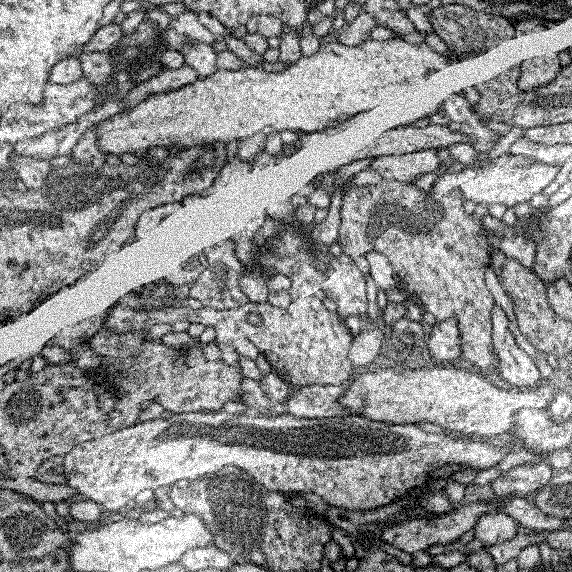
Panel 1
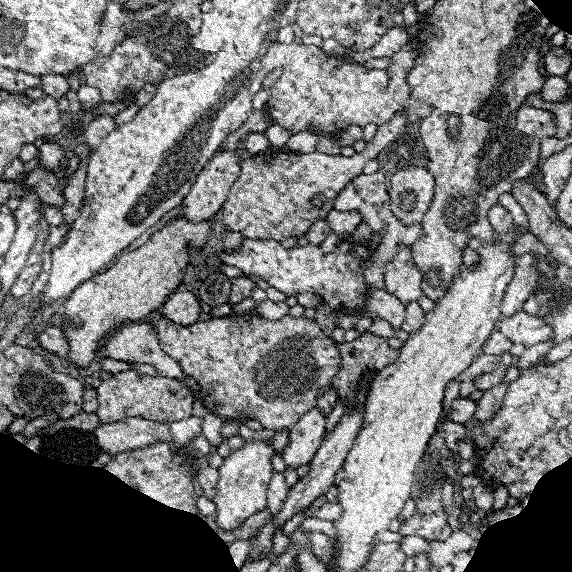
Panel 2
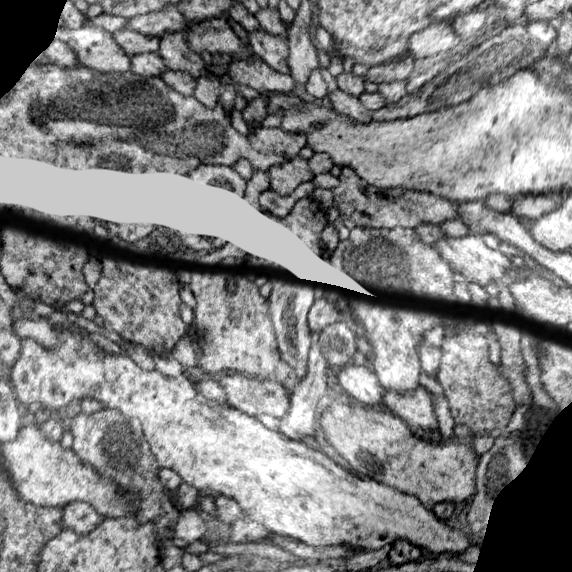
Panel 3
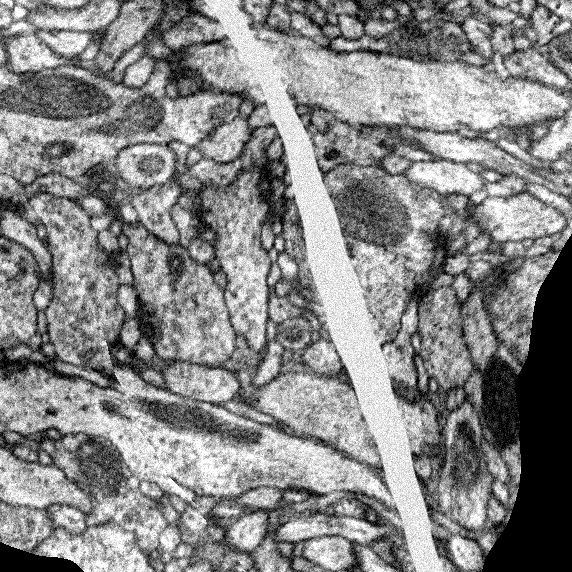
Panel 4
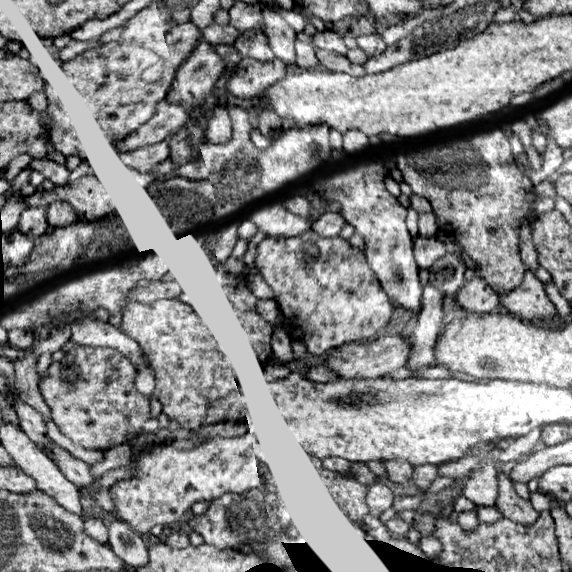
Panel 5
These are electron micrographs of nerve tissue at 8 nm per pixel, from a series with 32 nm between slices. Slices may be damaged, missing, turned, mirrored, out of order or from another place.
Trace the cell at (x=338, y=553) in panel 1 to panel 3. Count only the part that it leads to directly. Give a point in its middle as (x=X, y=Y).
(x=191, y=527)

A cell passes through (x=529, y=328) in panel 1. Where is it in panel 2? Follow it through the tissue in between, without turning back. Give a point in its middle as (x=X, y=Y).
(x=131, y=393)

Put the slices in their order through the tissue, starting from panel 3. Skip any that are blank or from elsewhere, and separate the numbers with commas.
3, 5, 4, 2, 1

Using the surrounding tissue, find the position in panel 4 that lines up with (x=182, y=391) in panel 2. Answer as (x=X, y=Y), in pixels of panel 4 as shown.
(x=428, y=302)

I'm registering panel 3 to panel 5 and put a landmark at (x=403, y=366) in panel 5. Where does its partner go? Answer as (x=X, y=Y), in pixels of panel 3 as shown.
(x=279, y=416)

